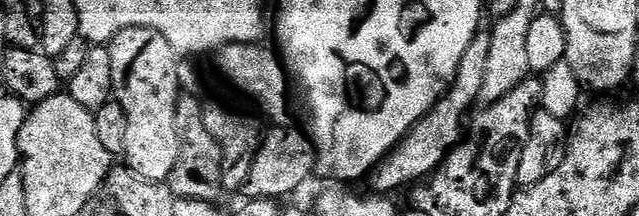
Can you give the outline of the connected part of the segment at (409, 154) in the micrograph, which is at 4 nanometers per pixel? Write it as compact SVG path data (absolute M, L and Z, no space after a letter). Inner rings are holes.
M485 30L478 31L471 38L467 50L463 50L463 58L459 58L459 70L452 84L445 90L444 96L437 101L431 111L422 118L403 139L389 152L385 159L380 160L371 173L372 191L377 194L393 194L396 188L405 188L408 184L416 185L433 175L440 168L446 156L453 151L462 139L460 128L470 115L469 107L478 103L483 90L483 78L487 74L487 58L491 54L492 35ZM466 115L466 116L465 116ZM462 123L462 124L461 124ZM417 180L417 181L416 181Z

